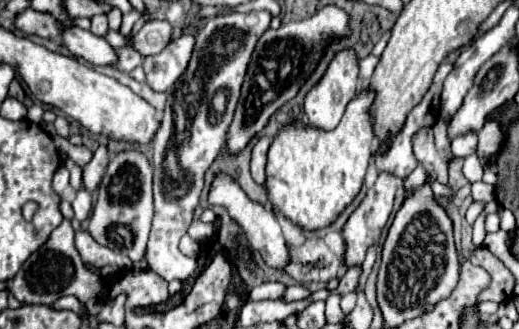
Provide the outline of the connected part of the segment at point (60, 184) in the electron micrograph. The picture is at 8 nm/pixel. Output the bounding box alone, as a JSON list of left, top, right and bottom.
[53,166,69,196]

